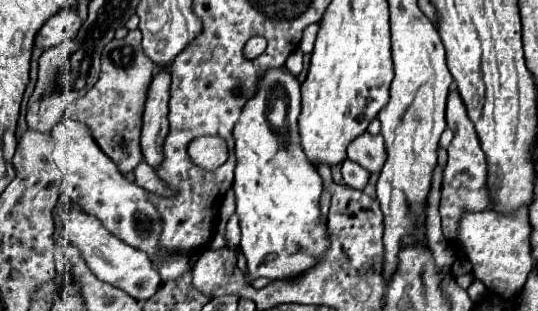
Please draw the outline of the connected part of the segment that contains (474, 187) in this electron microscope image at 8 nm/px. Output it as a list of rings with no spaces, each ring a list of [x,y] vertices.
[[[452,90],[448,96],[446,106],[446,122],[448,128],[454,132],[454,140],[448,148],[448,166],[444,170],[442,180],[442,200],[440,200],[440,214],[442,214],[442,232],[452,248],[456,248],[456,232],[458,232],[458,220],[464,210],[490,210],[490,198],[486,190],[486,158],[478,142],[478,134],[474,130],[474,124],[470,122],[464,102],[458,94],[458,90]]]

